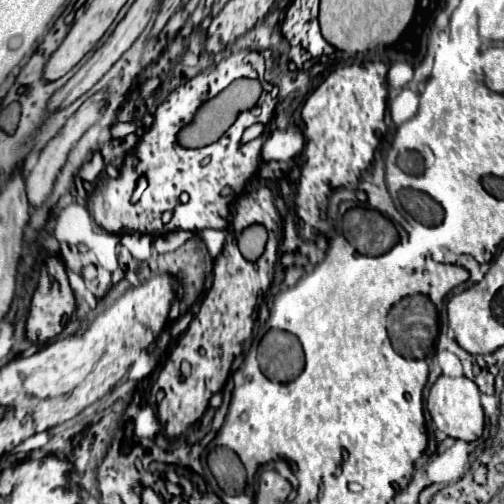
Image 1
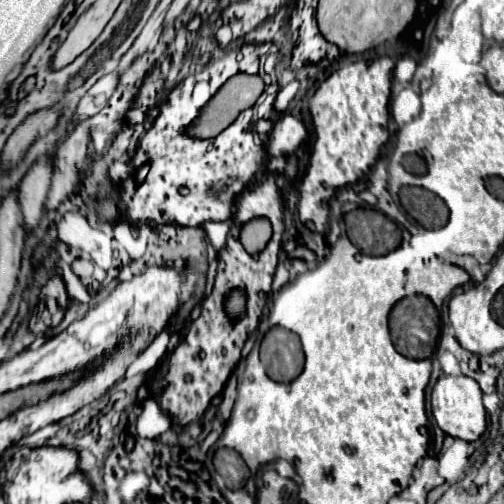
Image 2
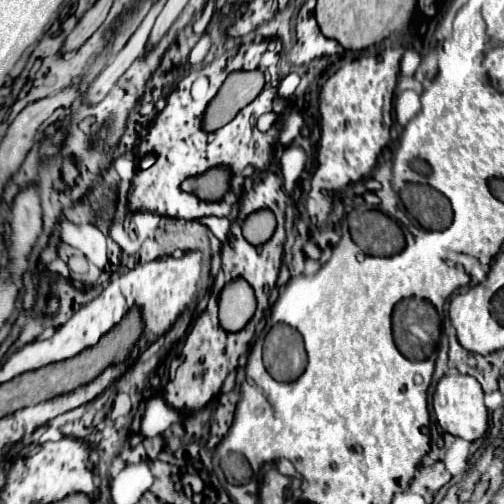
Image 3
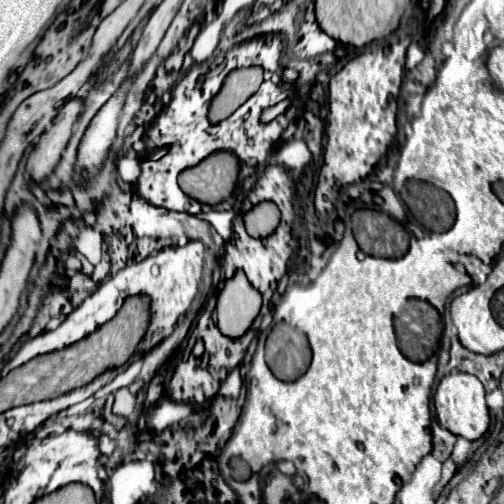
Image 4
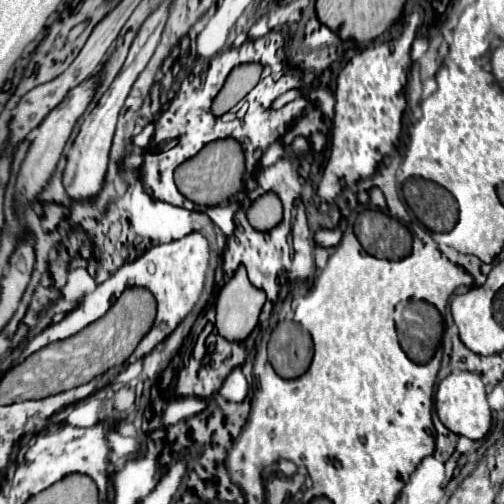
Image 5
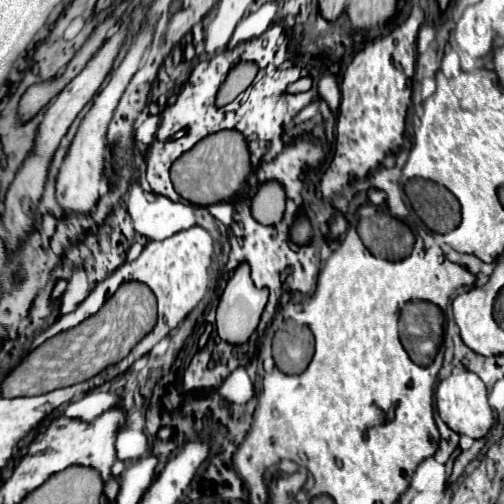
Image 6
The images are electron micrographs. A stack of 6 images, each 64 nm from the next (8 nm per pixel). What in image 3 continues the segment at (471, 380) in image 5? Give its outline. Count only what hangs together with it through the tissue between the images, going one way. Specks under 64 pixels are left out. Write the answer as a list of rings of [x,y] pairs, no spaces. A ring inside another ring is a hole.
[[[446,374],[438,382],[438,386],[432,394],[432,408],[434,408],[440,428],[444,432],[448,432],[452,436],[460,436],[468,442],[478,440],[488,428],[488,410],[486,410],[482,398],[484,398],[484,392],[476,378],[462,376],[462,374]]]

